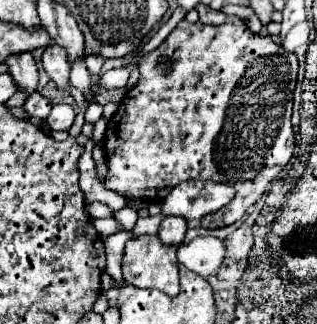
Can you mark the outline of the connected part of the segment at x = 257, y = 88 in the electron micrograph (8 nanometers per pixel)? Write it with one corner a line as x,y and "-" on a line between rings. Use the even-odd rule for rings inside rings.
229,16
225,24
219,26
209,26
209,24
189,24
187,20
181,20
175,30
161,42
161,46
153,52
149,52
143,62
139,62
139,70
141,70
141,78
139,82
127,92
127,96
121,100
119,110
115,112
115,116
109,120
109,128
105,132
105,154
107,154
107,188
119,192
125,198
143,198
149,202
161,202
161,198
149,196
147,192
151,188
173,188
181,182
185,182
187,178
195,178
195,180
213,180
213,182
223,182
235,188
235,198
225,204
221,210
203,216
201,226
203,228
221,228
221,226
229,226
233,222
237,222
245,210
251,206
251,192
255,194
253,198
259,200
261,194
267,190
269,182
273,182
279,172
285,168
285,164
291,160
293,156
293,148
295,148
295,134
293,134
293,126
291,126
291,106
293,106
293,90
295,90
295,78
297,78
297,56
287,52
283,46
275,44
271,40
271,36
261,36
261,34
253,34
249,30
249,26
239,18
239,16
-
159,56
165,56
173,62
173,70
171,74
163,74
157,68
157,60

